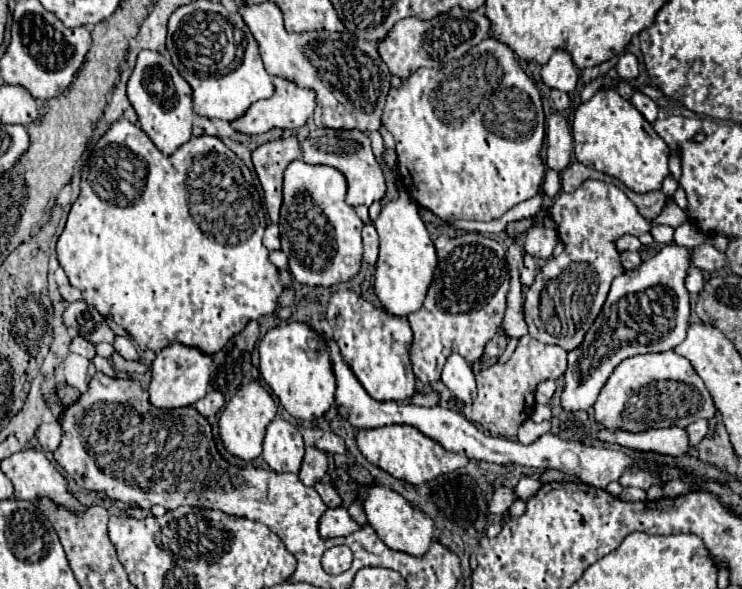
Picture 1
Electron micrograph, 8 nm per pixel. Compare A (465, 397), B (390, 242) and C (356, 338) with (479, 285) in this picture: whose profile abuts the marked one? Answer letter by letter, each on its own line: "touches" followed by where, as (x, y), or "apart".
A: touches (448, 358)
B: touches (423, 301)
C: touches (408, 350)

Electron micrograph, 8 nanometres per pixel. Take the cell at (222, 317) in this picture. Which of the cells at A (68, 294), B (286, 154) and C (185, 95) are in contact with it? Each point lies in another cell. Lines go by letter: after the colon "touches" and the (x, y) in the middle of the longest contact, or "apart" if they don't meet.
A: touches (75, 287)
B: touches (264, 210)
C: touches (157, 147)

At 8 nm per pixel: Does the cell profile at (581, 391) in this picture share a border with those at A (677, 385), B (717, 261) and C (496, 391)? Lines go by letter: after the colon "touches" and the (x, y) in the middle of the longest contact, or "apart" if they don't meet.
A: touches (620, 363)
B: touches (691, 257)
C: touches (566, 364)

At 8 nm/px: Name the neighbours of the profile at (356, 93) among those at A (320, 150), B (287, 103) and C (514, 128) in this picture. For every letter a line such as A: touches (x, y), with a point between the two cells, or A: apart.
A: touches (340, 129)
B: touches (301, 87)
C: touches (383, 107)

